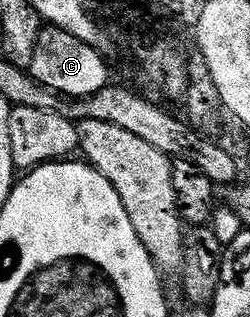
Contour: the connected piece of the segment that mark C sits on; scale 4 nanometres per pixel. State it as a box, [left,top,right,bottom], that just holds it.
[30,27,109,98]

